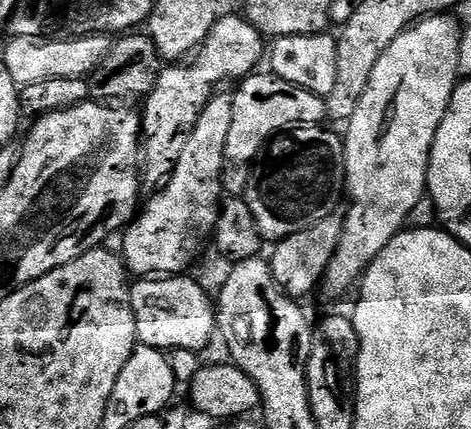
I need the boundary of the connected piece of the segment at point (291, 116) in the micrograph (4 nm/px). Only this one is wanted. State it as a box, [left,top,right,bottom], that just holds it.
[221,73,327,197]

